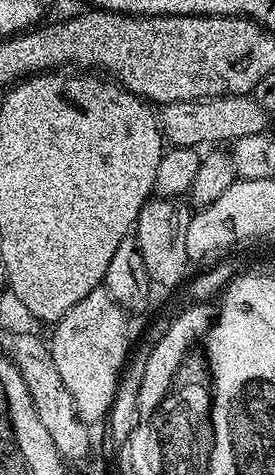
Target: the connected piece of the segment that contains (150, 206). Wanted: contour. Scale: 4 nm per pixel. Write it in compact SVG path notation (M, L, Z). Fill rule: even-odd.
M151 198L142 205L132 232L140 246L140 254L144 254L144 266L148 266L148 274L155 285L178 286L187 279L186 267L192 264L188 258L188 222L191 215L191 205L178 198Z

